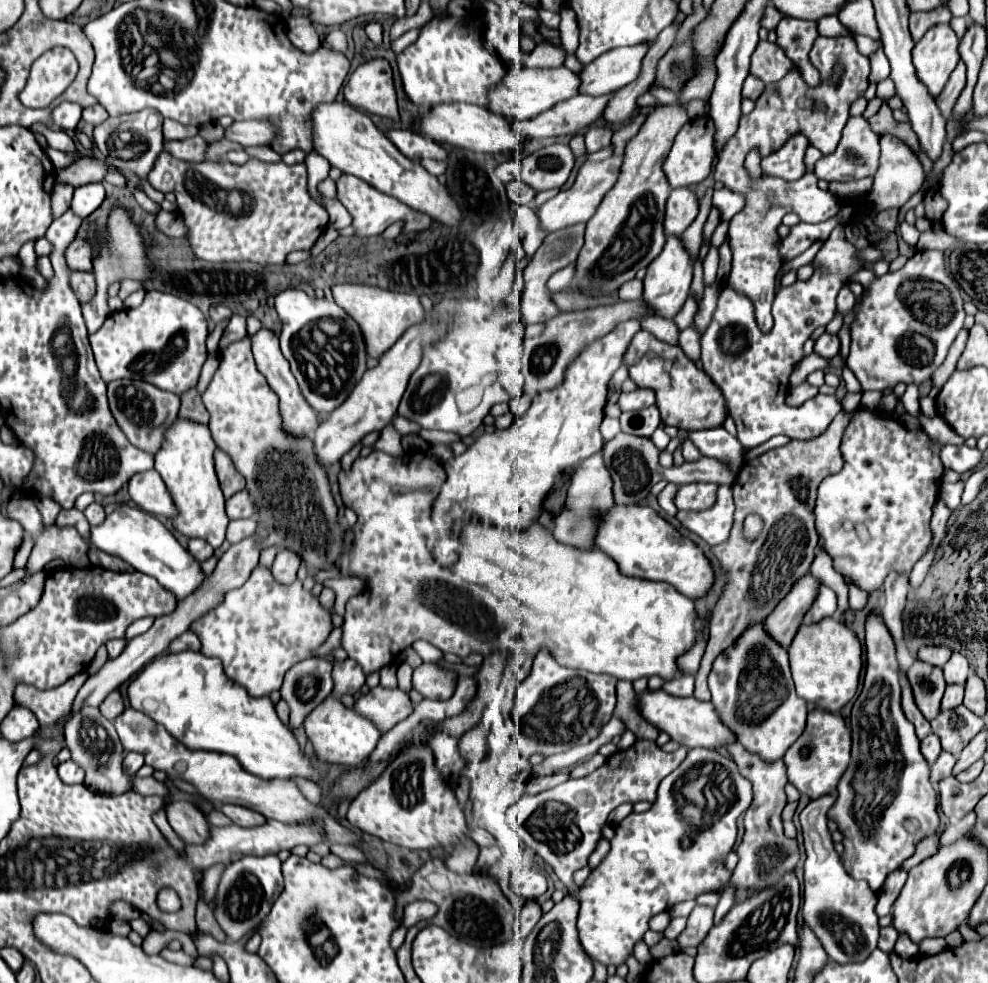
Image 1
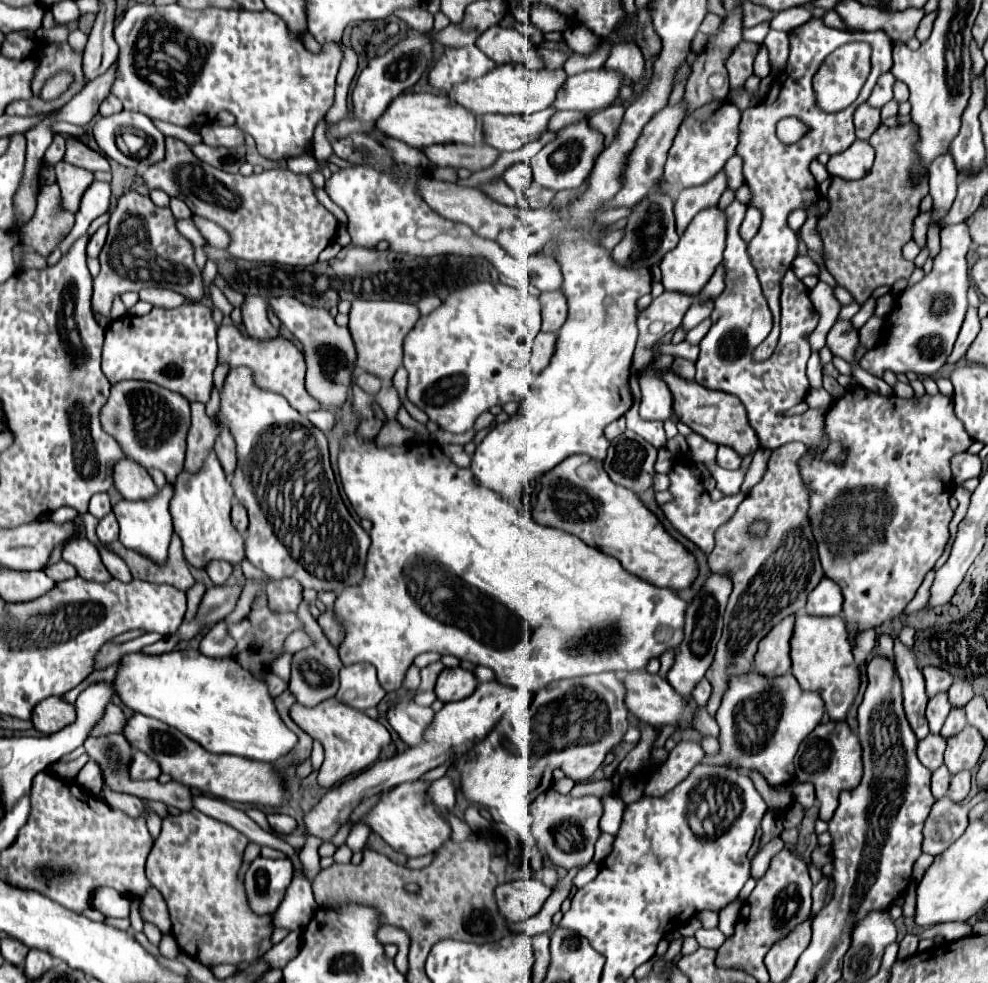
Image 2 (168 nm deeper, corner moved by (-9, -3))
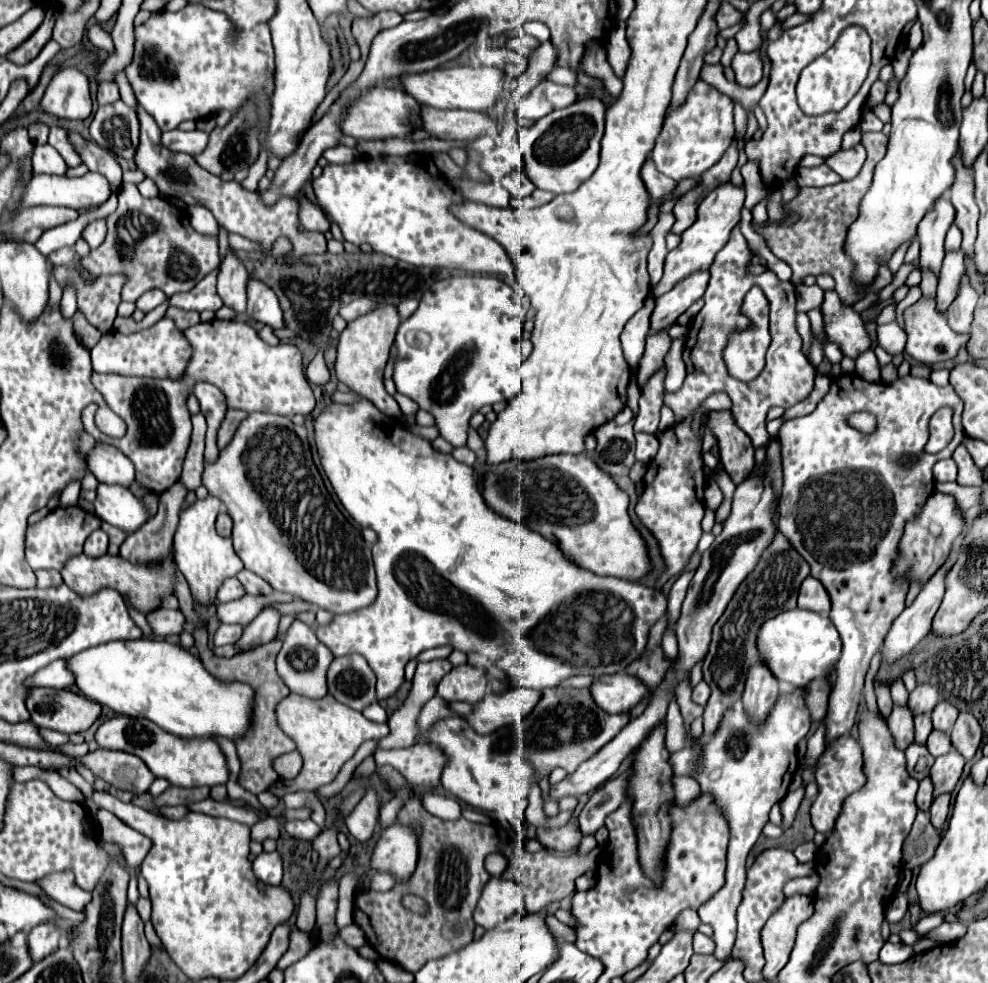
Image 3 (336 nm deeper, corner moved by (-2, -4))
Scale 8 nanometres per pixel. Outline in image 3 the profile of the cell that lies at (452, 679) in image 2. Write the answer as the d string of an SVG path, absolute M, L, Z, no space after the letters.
M460 665L454 667L444 679L438 683L438 695L444 701L466 701L478 703L486 691L486 675L478 667Z

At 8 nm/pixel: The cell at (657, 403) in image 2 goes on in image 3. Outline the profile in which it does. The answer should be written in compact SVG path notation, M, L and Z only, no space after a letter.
M666 365L644 383L640 389L640 411L634 419L634 431L646 431L646 433L656 433L658 421L660 421L660 409L664 407L664 379L666 379Z

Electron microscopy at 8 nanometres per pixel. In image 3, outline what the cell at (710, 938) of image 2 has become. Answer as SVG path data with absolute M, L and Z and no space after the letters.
M696 931L696 933L694 933L692 947L694 947L694 953L704 953L704 955L706 955L706 953L714 953L716 943L714 943L714 939L712 939L712 937L708 937L708 935L704 935L704 933Z

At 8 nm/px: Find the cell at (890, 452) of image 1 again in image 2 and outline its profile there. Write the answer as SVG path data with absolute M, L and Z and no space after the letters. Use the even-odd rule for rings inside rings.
M851 384L847 386L847 392L833 400L827 414L825 414L825 440L821 442L821 454L825 452L827 444L831 442L839 442L841 446L845 446L849 450L847 458L843 460L843 464L837 464L837 462L829 462L829 460L817 460L817 446L807 446L807 454L799 460L799 470L801 470L801 478L803 482L807 484L809 488L809 524L811 524L811 532L815 536L815 542L817 542L817 550L819 550L819 560L821 560L821 566L825 570L825 576L829 576L831 580L835 580L839 586L841 586L841 592L843 592L843 618L847 622L847 630L849 630L849 638L851 638L851 644L855 646L855 636L863 630L871 630L871 628L879 628L883 622L887 620L893 620L897 618L905 606L911 602L911 598L915 596L917 588L921 586L925 574L935 566L937 558L943 554L943 548L949 540L949 522L951 522L951 516L953 516L953 510L949 508L949 496L953 492L953 478L951 478L951 468L949 468L949 460L953 454L957 452L965 452L969 446L971 446L971 438L969 434L965 432L963 428L963 422L955 416L955 410L953 410L953 400L951 396L943 396L941 392L935 394L935 396L921 396L921 398L909 398L909 404L905 404L907 410L901 410L899 404L895 402L893 396L867 396L867 394L875 394L859 384ZM853 490L871 490L873 492L873 502L843 502L845 500L845 494L847 492L853 492Z

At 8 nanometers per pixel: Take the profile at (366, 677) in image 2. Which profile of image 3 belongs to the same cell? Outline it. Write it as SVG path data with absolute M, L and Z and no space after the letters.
M362 655L336 657L328 669L328 693L342 705L362 711L376 701L376 677Z

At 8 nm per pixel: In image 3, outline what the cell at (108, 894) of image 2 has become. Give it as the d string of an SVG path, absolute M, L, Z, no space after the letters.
M64 871L64 873L56 873L56 875L48 875L38 883L52 899L56 899L58 903L76 909L76 911L84 911L84 907L92 901L92 895L88 891L82 891L76 883L74 877Z

